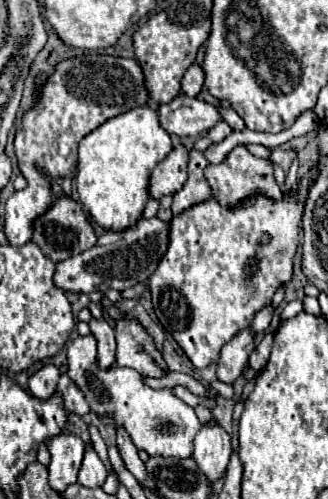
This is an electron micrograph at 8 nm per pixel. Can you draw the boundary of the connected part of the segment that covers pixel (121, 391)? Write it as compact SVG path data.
M94 335L78 337L68 345L68 377L84 391L96 415L112 413L116 425L124 425L134 445L148 455L186 459L192 455L192 441L200 431L200 421L192 407L180 401L170 389L150 389L142 383L136 369L110 369L102 373L96 367L96 339Z

